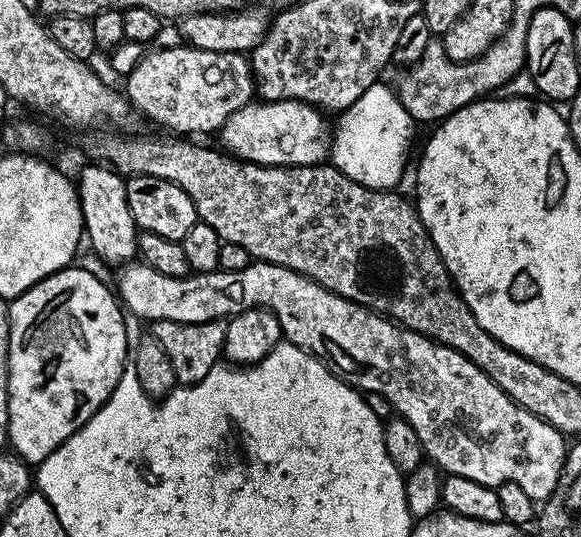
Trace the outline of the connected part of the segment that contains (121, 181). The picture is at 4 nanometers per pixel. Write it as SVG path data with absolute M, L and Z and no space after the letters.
M86 163L82 174L76 177L78 198L82 204L82 224L84 237L94 248L98 257L111 261L117 267L125 266L135 260L138 252L139 228L132 219L132 211L128 207L126 194L127 178L110 166L101 163Z

